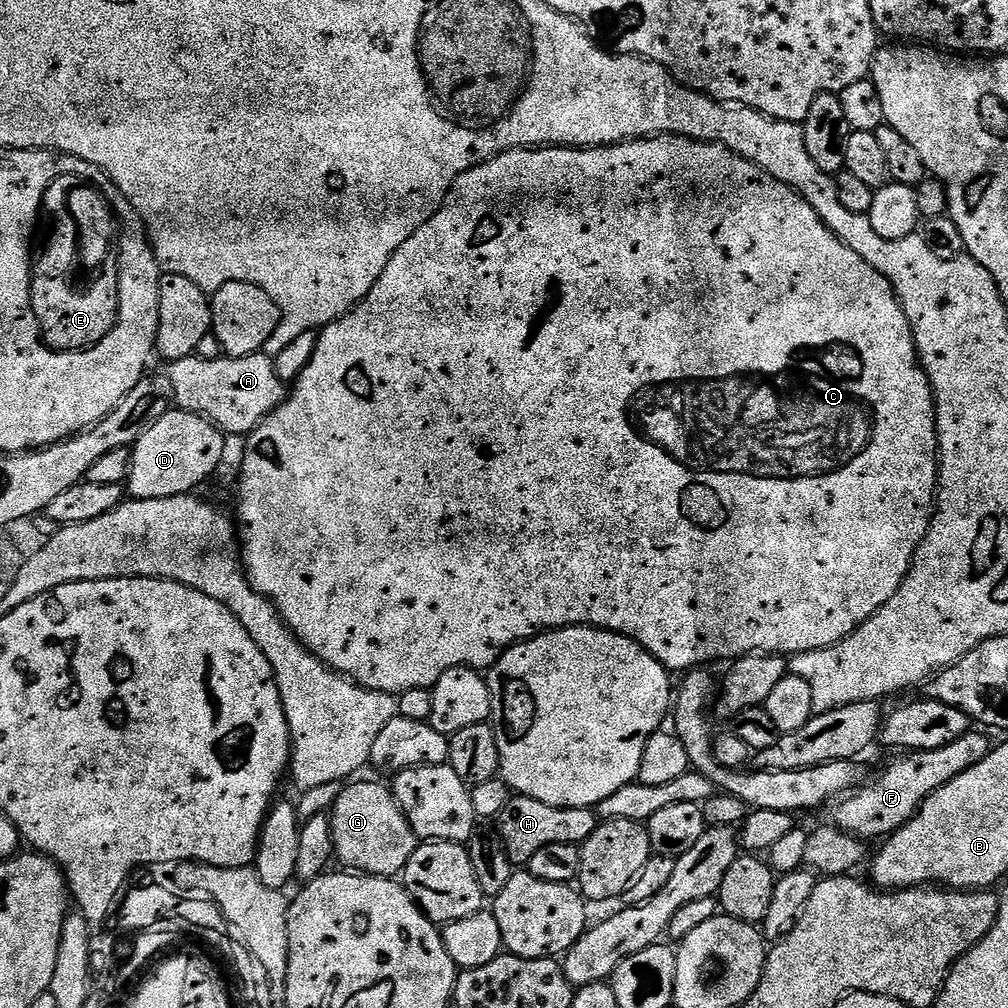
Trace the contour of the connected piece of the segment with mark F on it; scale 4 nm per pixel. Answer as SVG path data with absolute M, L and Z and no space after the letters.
M969 730L962 738L938 750L897 755L900 757L890 761L873 780L871 777L835 805L837 808L832 812L831 823L849 836L858 836L865 842L891 836L916 815L925 798L987 758L994 747L993 741L988 741L983 731L976 731L980 730Z

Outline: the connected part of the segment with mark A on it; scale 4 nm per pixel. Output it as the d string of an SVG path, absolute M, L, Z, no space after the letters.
M268 354L234 356L214 361L187 356L167 365L166 378L172 387L177 409L205 416L229 437L247 437L284 401L285 381L278 378L273 357Z

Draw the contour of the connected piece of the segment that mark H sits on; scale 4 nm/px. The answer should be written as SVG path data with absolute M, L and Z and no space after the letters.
M513 795L504 809L494 817L495 835L508 852L513 865L527 866L530 858L542 850L542 846L555 844L581 845L594 834L598 816L590 808L555 808L546 802L538 802L529 796Z

